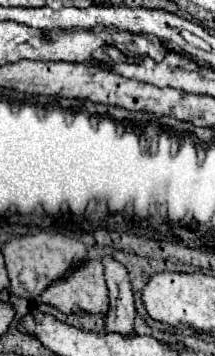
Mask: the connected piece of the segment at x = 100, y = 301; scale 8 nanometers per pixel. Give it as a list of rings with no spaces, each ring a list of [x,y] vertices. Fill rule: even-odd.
[[[86,260],[80,268],[48,286],[42,294],[42,302],[58,308],[64,314],[106,314],[108,290],[100,260]]]

